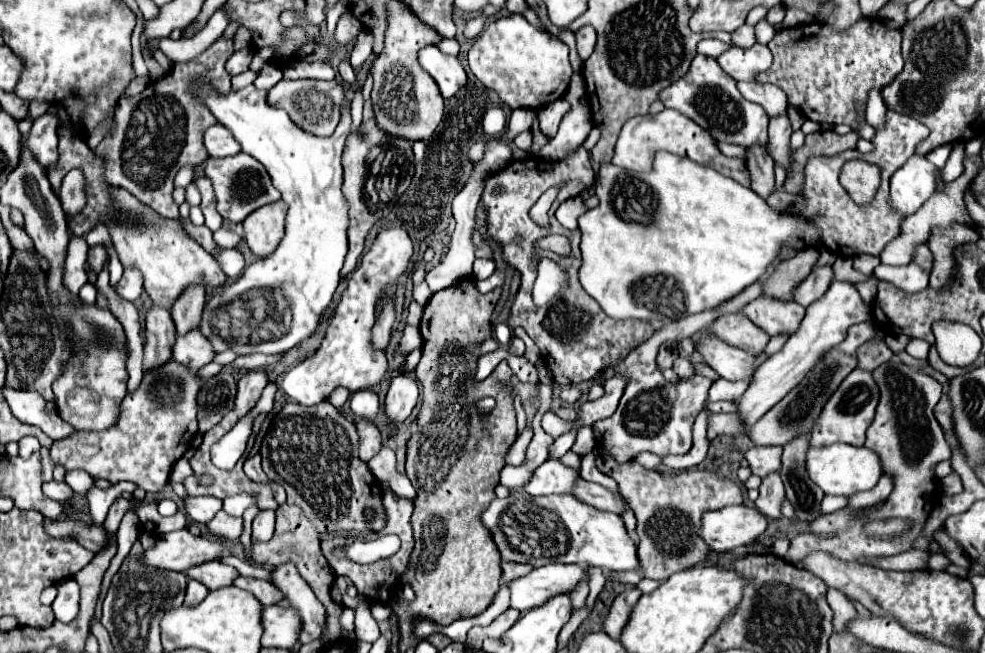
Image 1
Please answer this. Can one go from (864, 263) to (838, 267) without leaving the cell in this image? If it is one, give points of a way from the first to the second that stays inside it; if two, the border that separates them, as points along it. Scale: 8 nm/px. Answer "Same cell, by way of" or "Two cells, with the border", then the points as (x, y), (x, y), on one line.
Two cells, with the border (853, 257), (854, 268), (858, 272), (863, 273), (864, 275), (870, 274)

